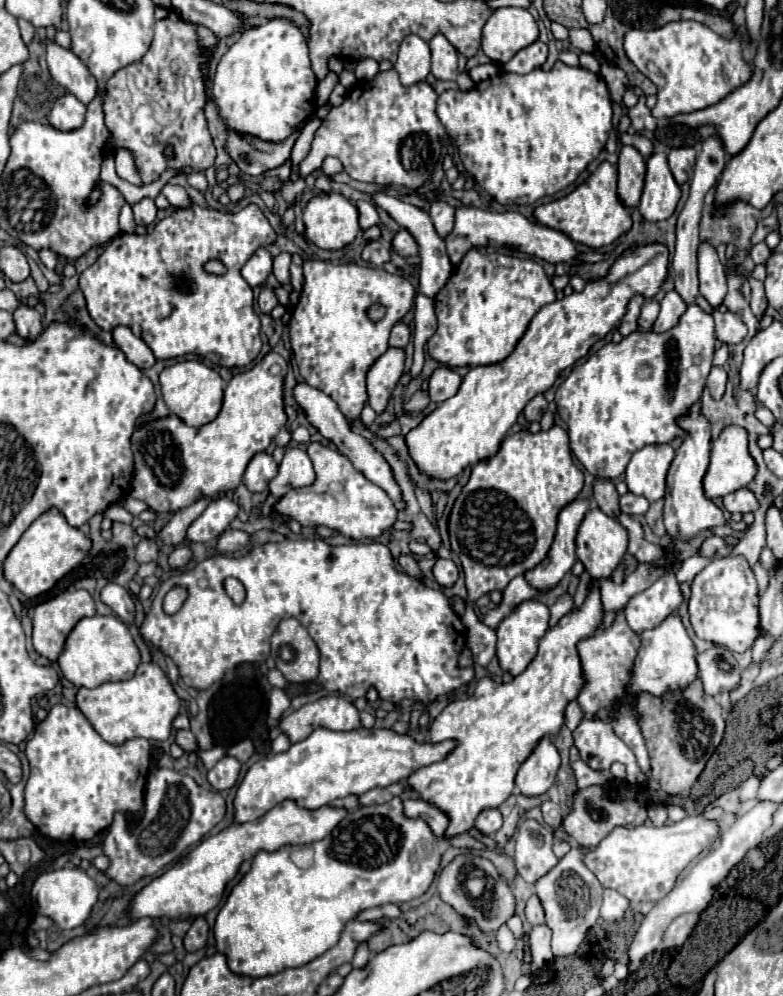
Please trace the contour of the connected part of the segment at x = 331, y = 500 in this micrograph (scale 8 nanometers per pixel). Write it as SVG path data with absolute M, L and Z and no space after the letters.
M320 442L308 446L308 456L316 470L316 482L308 488L294 488L282 496L276 510L286 518L296 518L302 526L328 526L346 538L378 538L396 522L396 508L384 490L366 480L338 450L330 450Z

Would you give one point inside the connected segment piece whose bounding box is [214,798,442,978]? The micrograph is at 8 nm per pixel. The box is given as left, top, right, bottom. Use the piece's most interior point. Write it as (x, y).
(278, 916)

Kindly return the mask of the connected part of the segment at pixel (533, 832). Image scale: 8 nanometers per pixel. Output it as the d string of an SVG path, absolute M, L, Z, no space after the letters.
M524 820L520 824L520 832L516 838L516 852L514 862L518 874L534 884L538 878L548 874L556 864L558 858L552 852L554 842L554 830L544 828L536 820Z

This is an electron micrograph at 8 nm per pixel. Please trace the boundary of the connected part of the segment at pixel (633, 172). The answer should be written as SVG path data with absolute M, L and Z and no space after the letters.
M622 146L618 154L618 194L628 208L640 202L644 176L646 160L642 154L634 146Z

